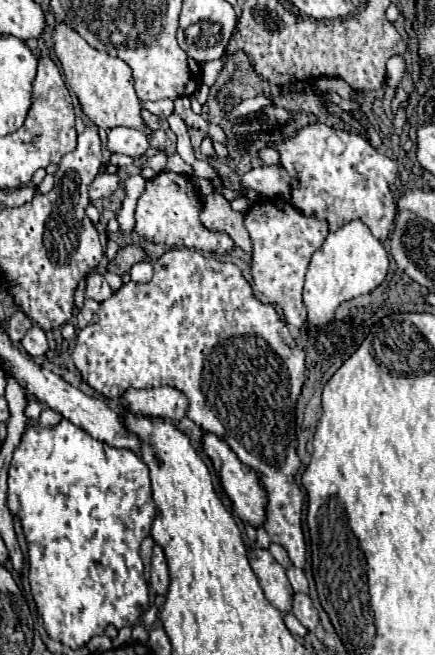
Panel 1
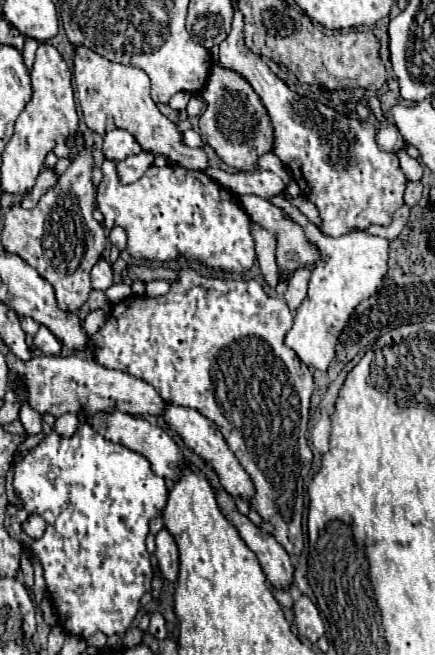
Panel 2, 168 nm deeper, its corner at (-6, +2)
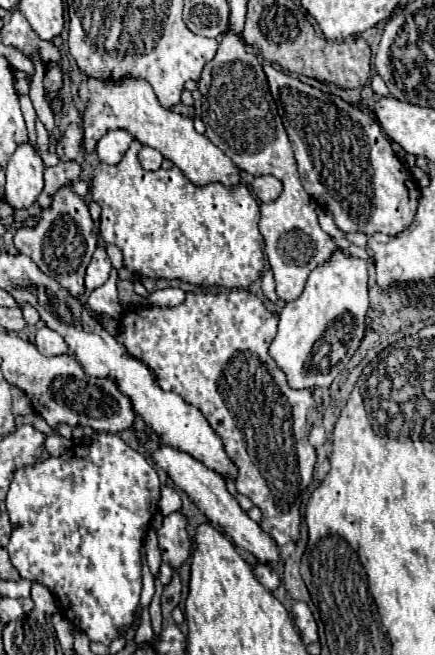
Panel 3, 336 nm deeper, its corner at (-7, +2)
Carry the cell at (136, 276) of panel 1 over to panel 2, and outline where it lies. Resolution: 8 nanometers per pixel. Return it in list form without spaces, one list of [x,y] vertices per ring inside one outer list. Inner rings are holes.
[[[152,281],[152,283],[146,285],[146,295],[148,297],[160,297],[168,291],[170,291],[170,283],[166,283],[166,281]]]

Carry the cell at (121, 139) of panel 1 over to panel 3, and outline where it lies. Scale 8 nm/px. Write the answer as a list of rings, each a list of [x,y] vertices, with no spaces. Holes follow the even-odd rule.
[[[123,129],[107,131],[97,143],[97,155],[99,155],[99,159],[103,163],[117,165],[123,159],[125,151],[129,149],[131,141],[133,141],[133,137],[127,131],[123,131]]]

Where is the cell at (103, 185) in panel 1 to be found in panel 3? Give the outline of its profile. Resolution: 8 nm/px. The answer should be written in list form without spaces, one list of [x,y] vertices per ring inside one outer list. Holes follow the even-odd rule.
[[[141,147],[139,155],[137,155],[139,163],[143,169],[147,171],[155,171],[161,167],[161,161],[163,161],[163,155],[157,151],[157,149],[151,149],[151,147]]]

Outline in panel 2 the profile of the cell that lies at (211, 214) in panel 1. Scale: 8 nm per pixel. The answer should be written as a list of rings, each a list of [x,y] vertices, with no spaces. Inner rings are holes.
[[[252,223],[252,235],[256,241],[256,255],[258,255],[258,263],[264,275],[264,281],[274,287],[278,283],[278,265],[274,259],[274,249],[276,249],[276,237],[272,237],[272,233],[268,233],[264,227]]]

